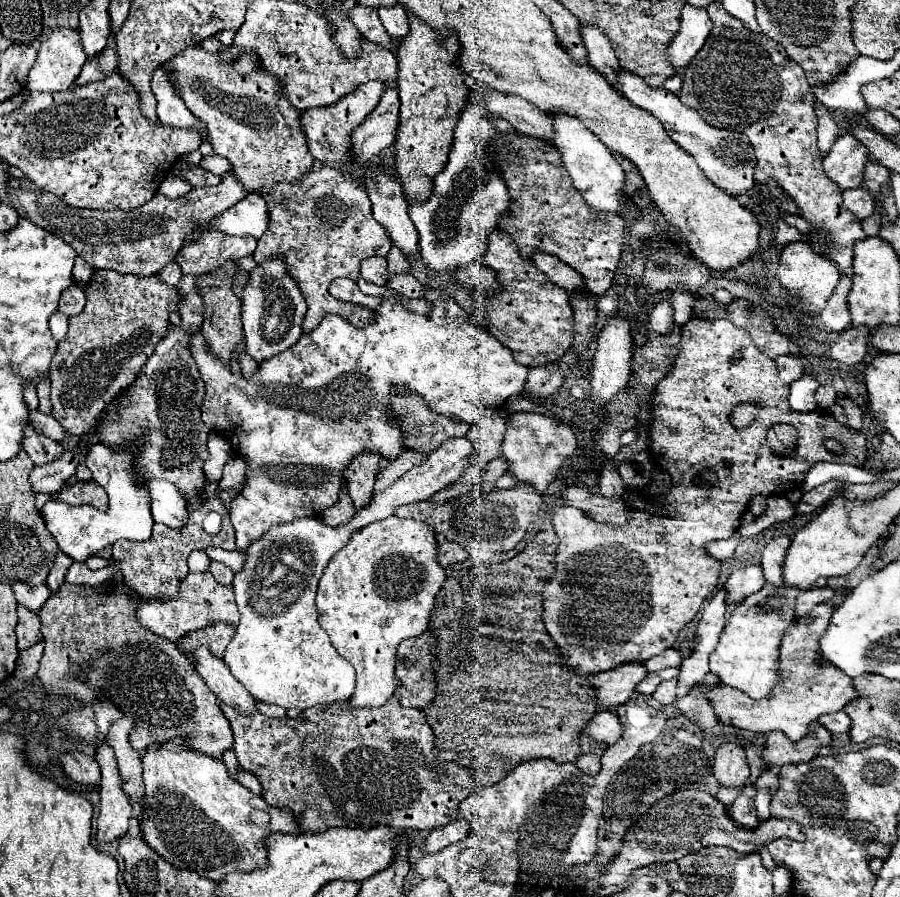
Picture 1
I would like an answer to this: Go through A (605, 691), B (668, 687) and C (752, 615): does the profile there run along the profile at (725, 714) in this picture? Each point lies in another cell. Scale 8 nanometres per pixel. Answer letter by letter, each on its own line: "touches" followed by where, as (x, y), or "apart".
A: apart
B: apart
C: touches (778, 671)

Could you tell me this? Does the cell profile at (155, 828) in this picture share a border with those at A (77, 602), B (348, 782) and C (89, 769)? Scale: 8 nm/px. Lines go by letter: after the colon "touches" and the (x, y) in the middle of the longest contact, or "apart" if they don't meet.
A: touches (184, 744)
B: touches (285, 809)
C: apart

